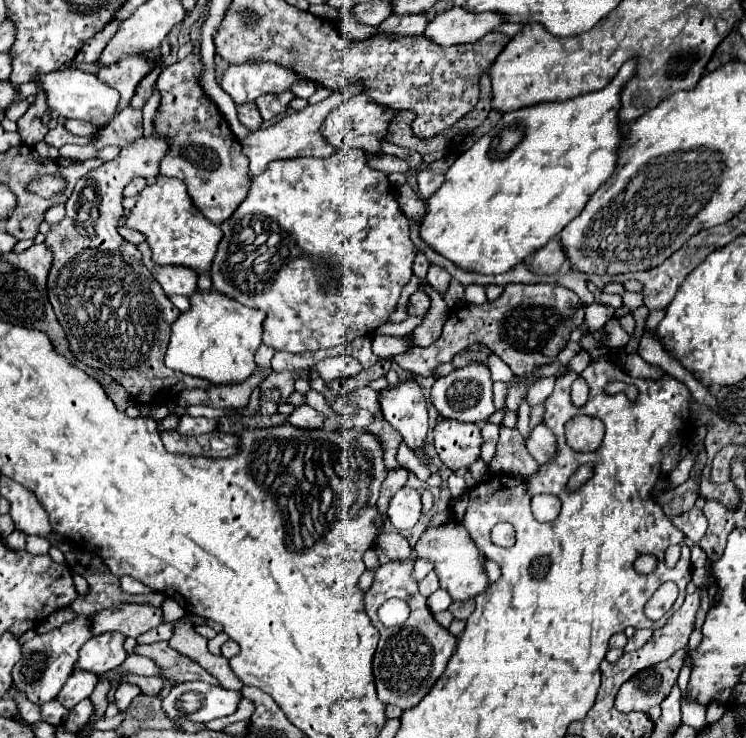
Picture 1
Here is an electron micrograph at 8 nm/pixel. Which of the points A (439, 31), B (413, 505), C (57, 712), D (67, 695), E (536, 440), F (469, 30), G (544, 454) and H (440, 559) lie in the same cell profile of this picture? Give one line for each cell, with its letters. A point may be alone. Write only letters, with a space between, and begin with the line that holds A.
A F
B
C
D
E G
H

